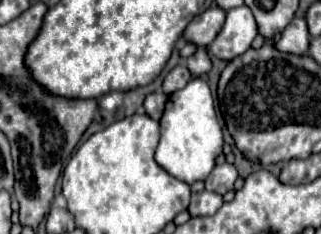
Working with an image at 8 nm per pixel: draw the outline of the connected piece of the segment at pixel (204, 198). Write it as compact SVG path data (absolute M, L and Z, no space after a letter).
M199 191L199 193L191 193L191 205L189 205L189 213L193 217L199 215L213 215L219 207L223 205L223 197L211 191Z

